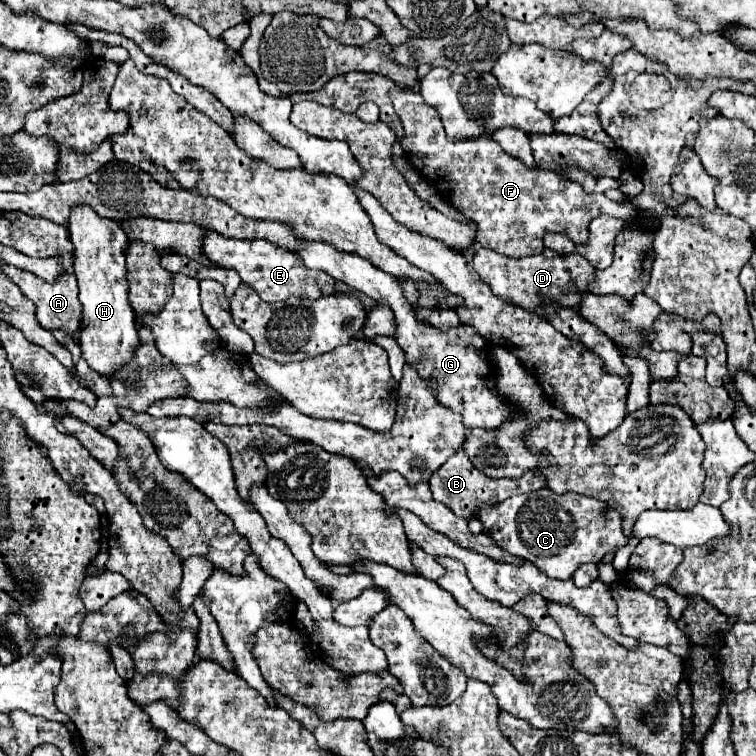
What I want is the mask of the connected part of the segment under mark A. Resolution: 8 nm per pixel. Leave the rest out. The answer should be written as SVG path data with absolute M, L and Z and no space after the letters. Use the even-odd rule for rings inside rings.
M1 263L3 273L21 289L21 293L25 293L25 297L29 301L33 301L33 305L37 307L37 321L41 323L41 327L45 329L63 329L65 333L75 335L79 331L79 311L81 311L81 303L79 303L79 287L77 287L77 279L75 273L65 273L61 277L57 277L55 281L47 283L41 277L17 269L13 265Z

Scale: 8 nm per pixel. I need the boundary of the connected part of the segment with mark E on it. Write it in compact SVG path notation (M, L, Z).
M205 231L201 253L215 265L223 269L233 269L239 273L241 281L255 289L259 297L267 303L273 301L285 301L289 297L307 297L307 299L319 299L325 295L331 295L335 291L335 281L325 271L307 269L303 261L291 253L285 251L269 241L241 241L241 239L227 239L223 235L217 235L215 231Z

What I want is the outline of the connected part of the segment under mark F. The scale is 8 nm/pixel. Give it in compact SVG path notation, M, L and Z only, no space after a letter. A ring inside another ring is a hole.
M391 89L389 97L393 101L393 109L399 115L405 137L401 139L401 147L409 159L409 163L437 189L437 193L451 203L455 209L459 209L465 217L477 223L477 243L481 247L489 247L501 255L507 257L527 257L527 255L539 255L543 253L543 237L545 233L561 233L567 235L575 245L585 245L587 243L587 227L593 217L599 217L603 213L621 217L623 221L631 221L637 217L635 205L629 201L627 205L615 203L607 199L605 195L589 195L583 193L581 185L573 181L561 179L555 171L539 169L539 167L527 167L521 159L511 157L505 153L491 137L477 137L477 139L463 139L463 141L449 141L445 137L445 129L441 123L439 113L425 103L419 91L415 89Z

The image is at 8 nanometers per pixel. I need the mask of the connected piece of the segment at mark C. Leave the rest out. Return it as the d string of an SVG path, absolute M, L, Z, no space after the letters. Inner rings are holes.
M541 489L537 493L513 495L493 507L481 507L477 517L485 533L499 547L531 561L543 573L557 579L571 579L579 565L591 561L599 563L609 551L627 545L627 537L621 529L621 515L597 499L577 493L557 495L551 489Z

